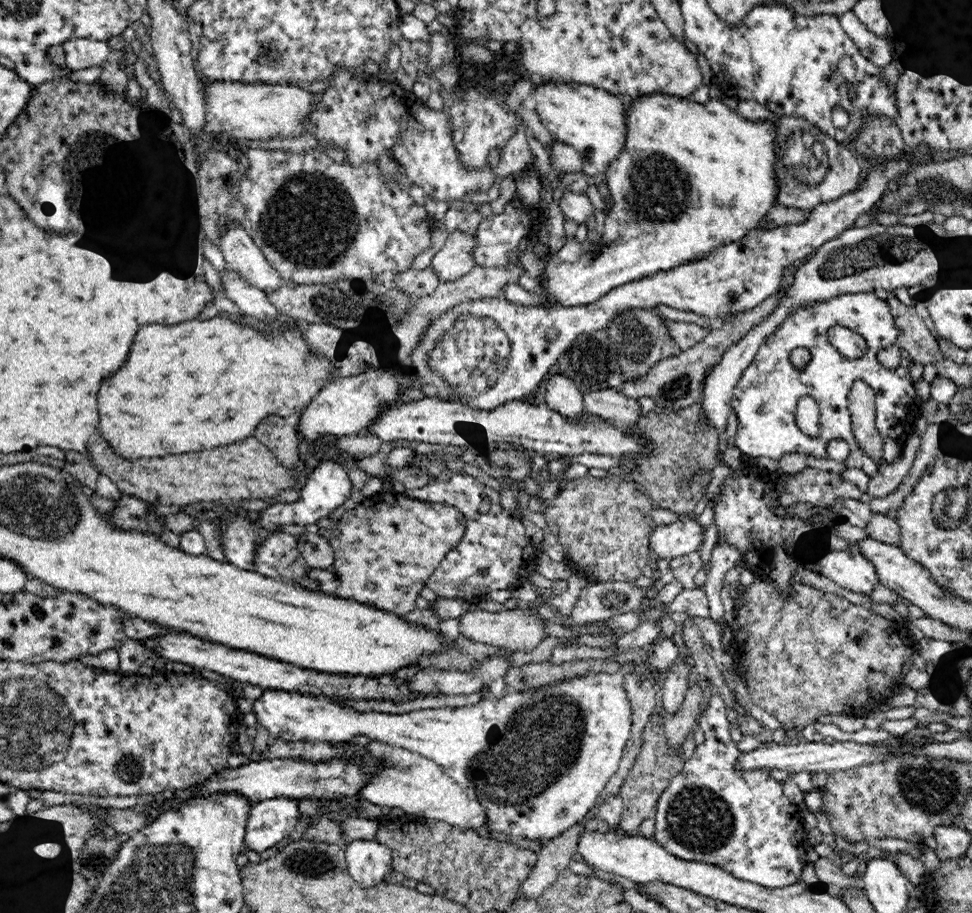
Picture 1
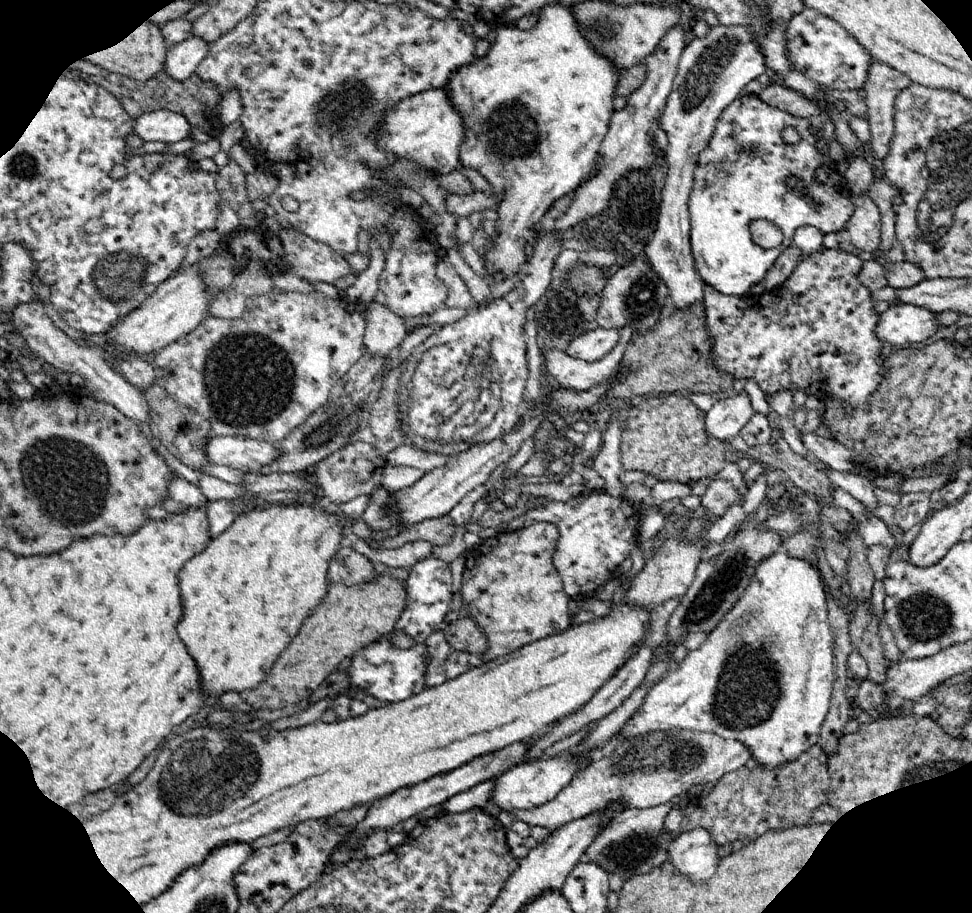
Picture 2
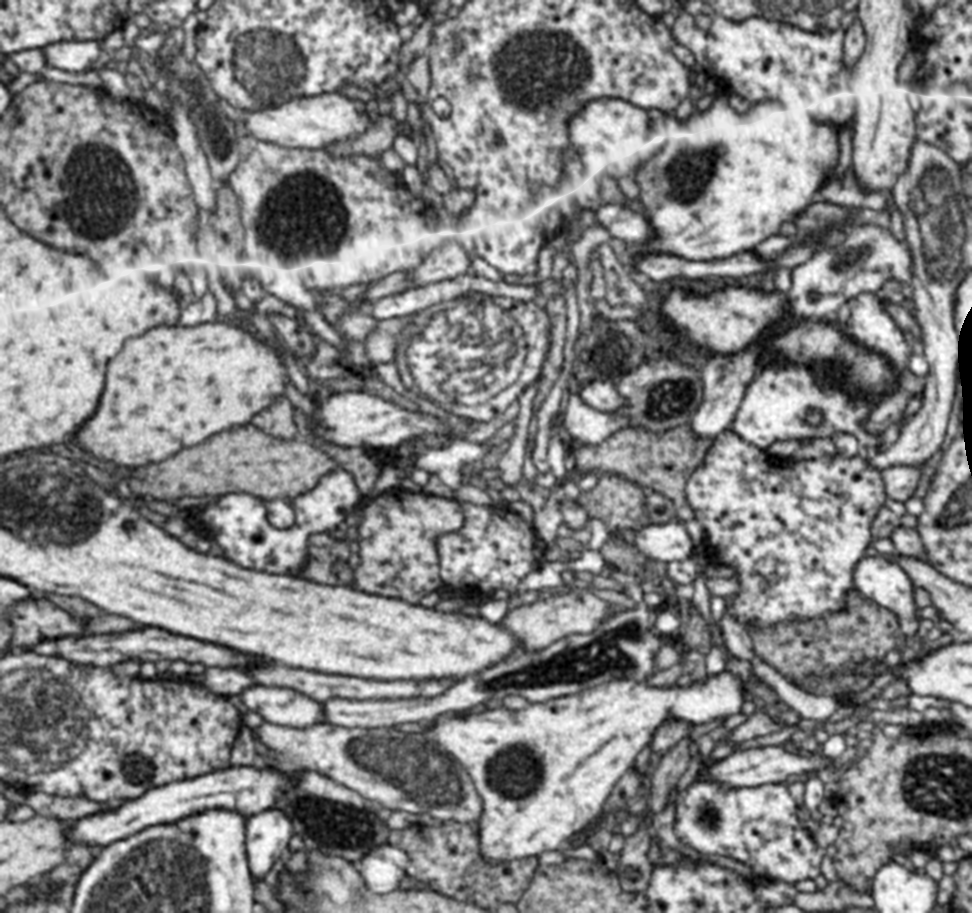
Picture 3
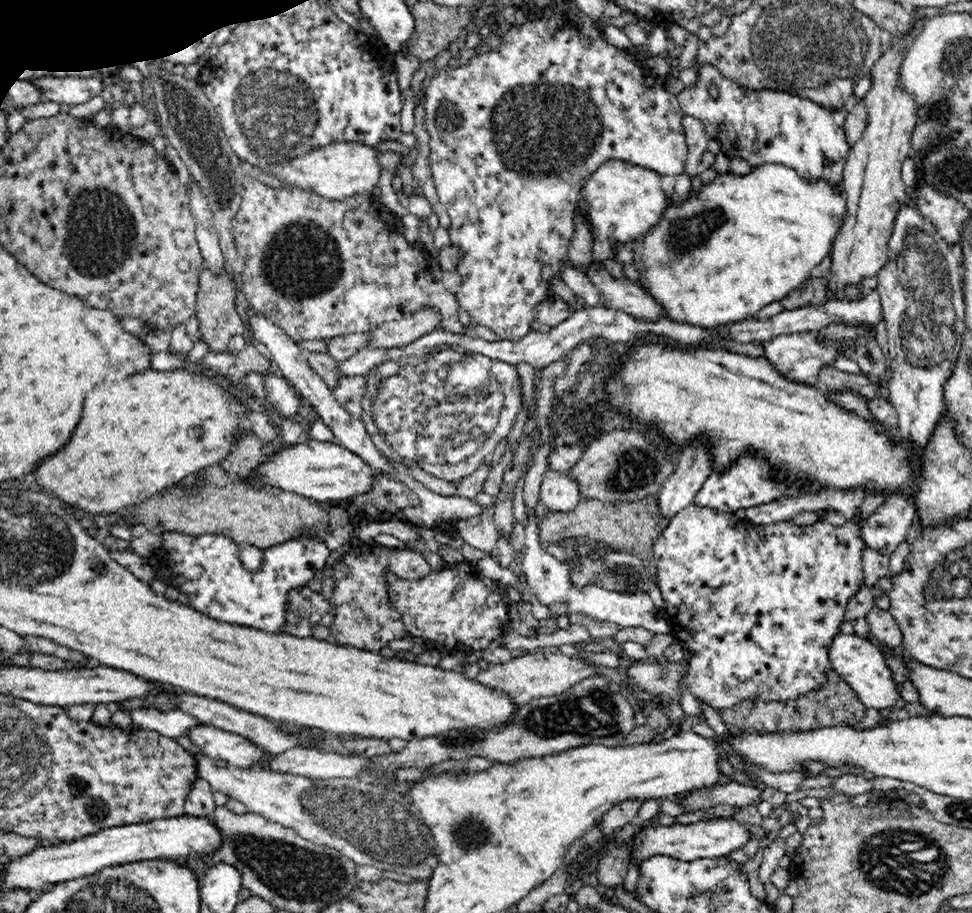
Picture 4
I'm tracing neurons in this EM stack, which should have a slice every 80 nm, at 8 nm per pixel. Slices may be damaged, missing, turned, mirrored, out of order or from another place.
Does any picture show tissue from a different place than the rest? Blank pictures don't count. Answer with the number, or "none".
none

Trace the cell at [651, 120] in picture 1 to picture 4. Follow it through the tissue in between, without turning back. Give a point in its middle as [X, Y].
[748, 240]

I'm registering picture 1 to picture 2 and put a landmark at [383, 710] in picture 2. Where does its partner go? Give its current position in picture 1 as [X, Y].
[214, 562]

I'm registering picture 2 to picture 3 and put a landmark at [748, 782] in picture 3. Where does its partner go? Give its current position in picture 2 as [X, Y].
[936, 563]

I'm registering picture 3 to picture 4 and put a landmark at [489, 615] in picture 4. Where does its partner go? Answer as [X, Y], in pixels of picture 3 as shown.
[521, 557]

